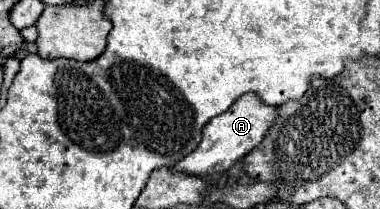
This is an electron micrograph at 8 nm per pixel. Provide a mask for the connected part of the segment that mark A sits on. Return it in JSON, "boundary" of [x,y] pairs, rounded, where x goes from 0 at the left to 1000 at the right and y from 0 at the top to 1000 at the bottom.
{"boundary":[[[653,440],[637,469],[626,469],[589,545],[558,565],[537,603],[532,679],[521,689],[521,708],[505,737],[495,737],[479,775],[468,775],[458,804],[505,842],[579,833],[600,813],[632,746],[653,737],[653,718],[663,718],[695,660],[705,603],[716,603],[726,565],[732,565],[732,507],[705,507],[679,469],[679,450]]]}

